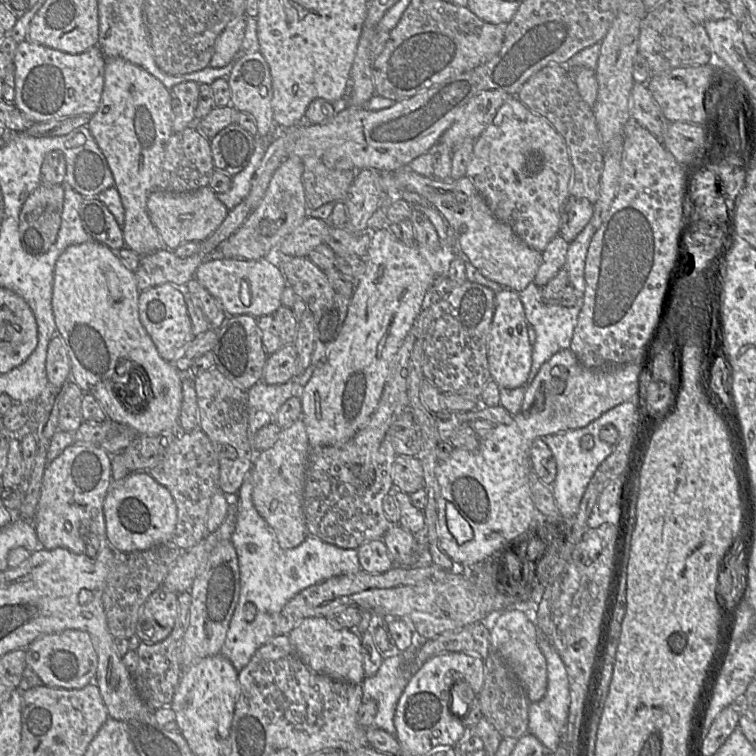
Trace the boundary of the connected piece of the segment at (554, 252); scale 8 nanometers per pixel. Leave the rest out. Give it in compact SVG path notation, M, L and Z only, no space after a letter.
M558 233L542 252L542 262L534 283L544 287L565 265L569 243Z

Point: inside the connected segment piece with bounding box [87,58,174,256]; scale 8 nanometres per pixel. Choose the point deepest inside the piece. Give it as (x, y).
(133, 124)

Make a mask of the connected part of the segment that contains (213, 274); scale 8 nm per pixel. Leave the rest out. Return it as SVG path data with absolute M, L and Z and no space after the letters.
M275 254L257 260L207 259L198 267L195 278L223 306L227 318L247 314L259 319L273 313L282 306L281 295L287 285Z

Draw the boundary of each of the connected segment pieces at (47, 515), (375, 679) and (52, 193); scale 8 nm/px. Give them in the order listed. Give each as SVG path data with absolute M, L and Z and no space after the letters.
M73 443L47 464L33 520L43 547L46 550L66 548L95 558L98 544L103 546L109 542L103 505L112 482L112 456L96 445Z
M413 644L402 652L386 655L382 663L371 677L365 677L361 682L363 701L375 700L377 713L373 726L392 735L396 734L394 713L398 700L403 693L409 679L409 664L414 659L419 646Z
M41 183L24 202L19 215L19 233L21 245L27 254L43 255L56 242L64 195L64 183Z

